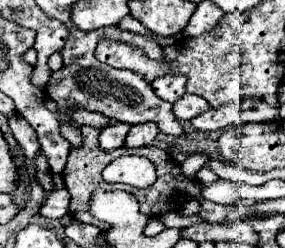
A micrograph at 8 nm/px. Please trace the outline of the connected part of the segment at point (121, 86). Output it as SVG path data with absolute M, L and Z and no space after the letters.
M68 23L68 31L70 31L68 41L60 51L64 57L64 67L60 71L52 73L48 87L46 87L48 97L58 101L60 109L66 109L68 105L84 107L90 111L104 113L112 121L120 121L120 123L128 123L128 125L152 121L158 125L158 129L162 133L176 135L176 137L182 135L182 125L176 121L176 117L172 113L172 105L168 101L156 97L150 83L146 83L140 75L136 75L132 71L122 71L122 69L114 69L106 63L100 63L94 55L98 41L102 37L110 37L114 41L124 41L124 43L130 43L134 47L140 47L154 61L164 61L162 47L158 47L158 43L154 43L146 37L128 33L128 31L120 31L118 27L102 27L96 31L82 31L82 29L74 27L72 23Z

